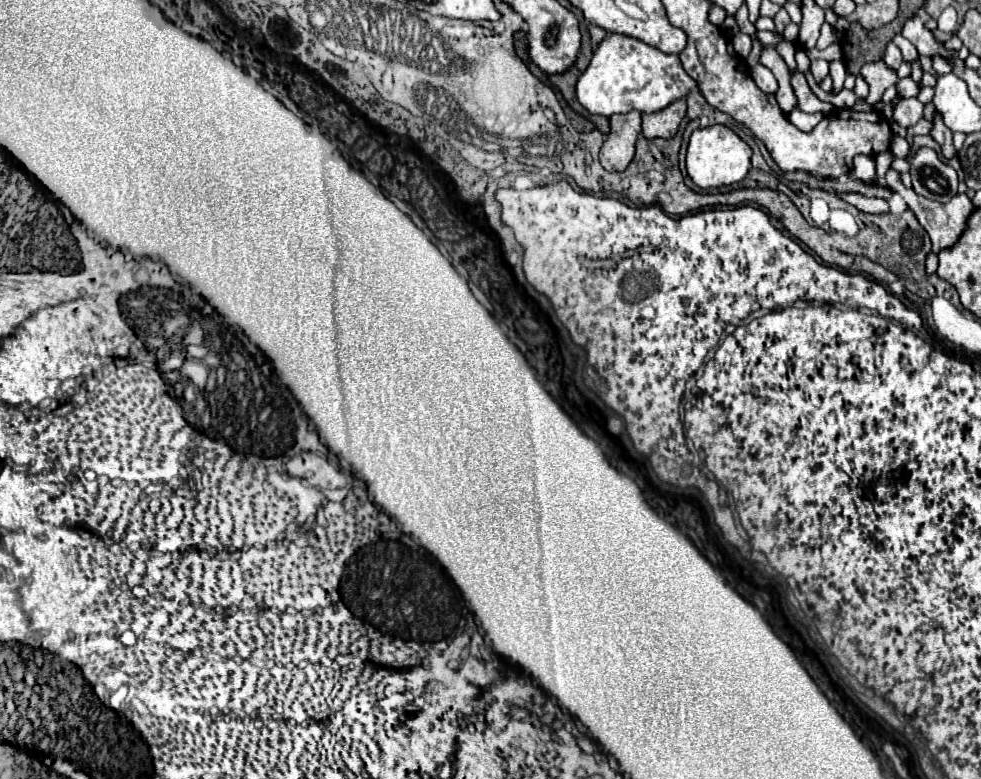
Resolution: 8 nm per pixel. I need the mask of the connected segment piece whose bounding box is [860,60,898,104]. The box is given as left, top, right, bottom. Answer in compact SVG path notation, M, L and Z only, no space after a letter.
M884 60L872 62L872 64L864 64L864 68L860 70L860 74L866 78L866 82L870 84L870 94L866 98L868 104L874 104L880 100L880 94L892 86L892 82L898 80L896 70L890 68Z

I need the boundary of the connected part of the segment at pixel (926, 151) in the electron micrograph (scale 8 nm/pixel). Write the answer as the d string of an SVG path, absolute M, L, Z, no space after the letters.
M922 146L908 158L908 164L916 194L942 204L958 194L958 174L938 158L936 150Z

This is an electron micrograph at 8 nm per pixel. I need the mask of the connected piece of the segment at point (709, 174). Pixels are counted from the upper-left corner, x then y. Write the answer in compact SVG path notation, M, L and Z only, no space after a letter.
M714 124L692 132L686 152L686 170L688 176L694 180L694 184L704 190L730 186L740 182L748 174L750 156L752 156L752 148L744 140L740 140L730 128L722 124Z

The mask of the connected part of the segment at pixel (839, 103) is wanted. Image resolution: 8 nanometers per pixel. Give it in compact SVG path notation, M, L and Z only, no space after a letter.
M810 71L805 72L805 77L810 88L812 88L812 91L820 100L830 102L834 108L848 108L848 110L850 110L850 108L854 106L854 92L852 92L852 90L842 88L838 94L827 94L820 88L819 84L816 83Z

